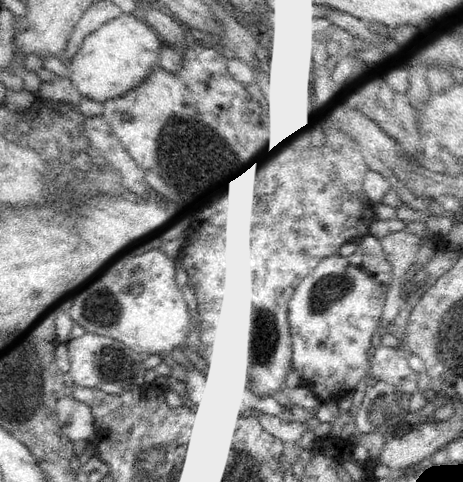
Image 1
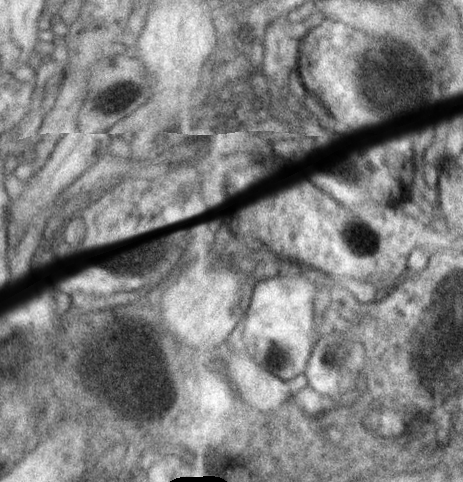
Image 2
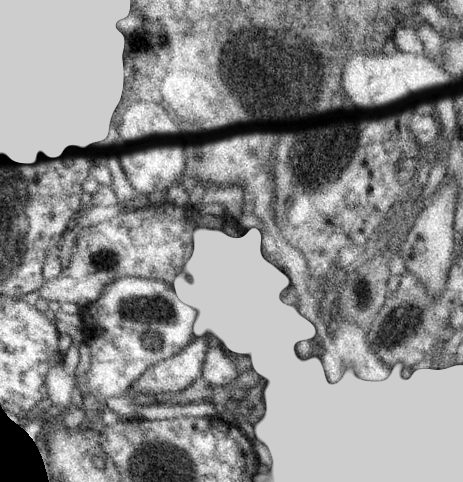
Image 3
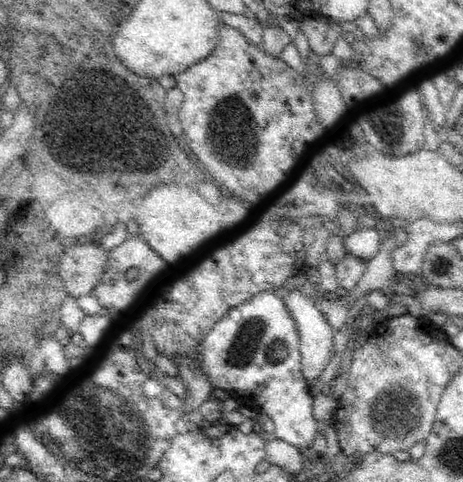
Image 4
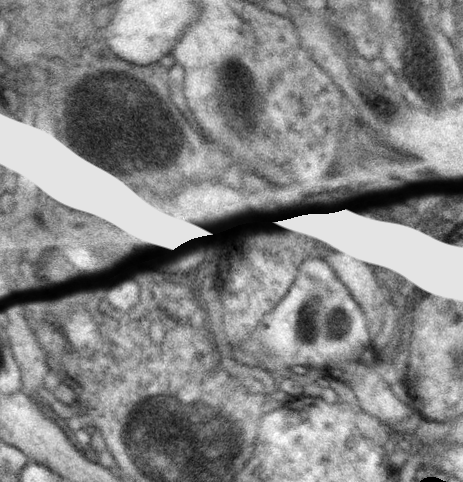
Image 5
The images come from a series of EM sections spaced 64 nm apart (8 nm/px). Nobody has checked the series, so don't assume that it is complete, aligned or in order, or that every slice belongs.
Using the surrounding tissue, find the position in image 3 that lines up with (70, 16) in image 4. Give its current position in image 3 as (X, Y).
(349, 0)

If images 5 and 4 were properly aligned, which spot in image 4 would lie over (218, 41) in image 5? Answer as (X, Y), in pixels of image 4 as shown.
(223, 79)

